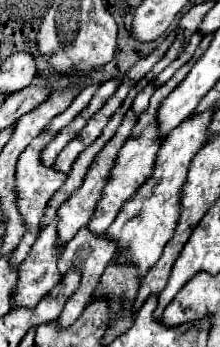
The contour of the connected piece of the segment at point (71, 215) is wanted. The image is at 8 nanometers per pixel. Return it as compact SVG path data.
M141 90L141 92L137 94L133 106L131 106L129 112L125 114L123 124L117 128L115 136L113 136L113 138L107 142L107 146L95 156L95 160L93 160L93 164L91 164L91 168L89 168L89 172L87 172L87 176L85 176L85 180L83 180L83 186L77 188L77 190L59 206L59 210L57 210L57 216L59 216L59 224L57 224L57 246L59 246L59 248L63 248L83 226L87 226L87 222L89 222L89 218L93 216L93 210L95 210L95 206L97 206L97 202L99 202L99 198L101 198L101 188L105 186L105 178L109 176L109 170L113 168L115 156L117 156L119 148L125 144L125 140L129 138L133 126L137 124L137 118L139 118L141 110L145 110L147 104L149 104L149 100L143 100L143 90Z

